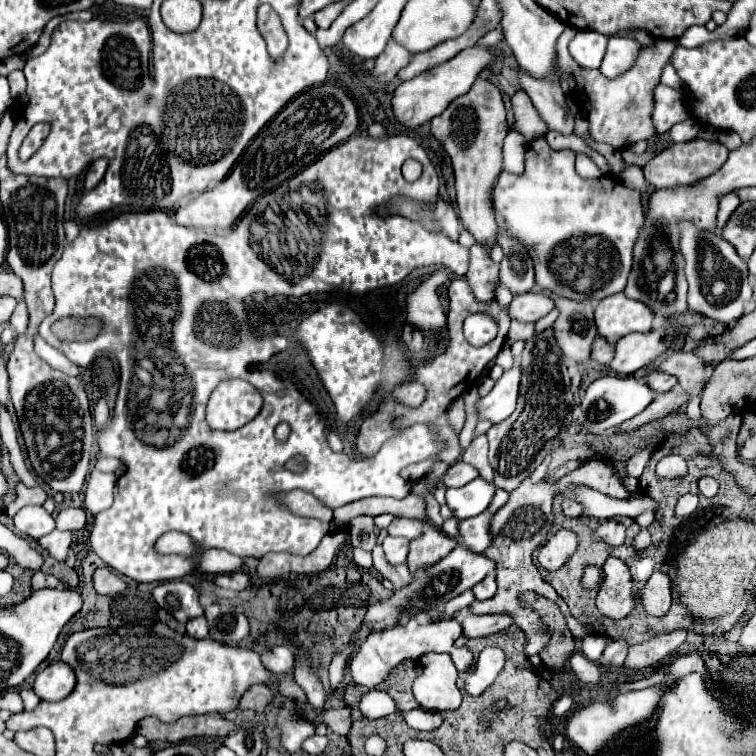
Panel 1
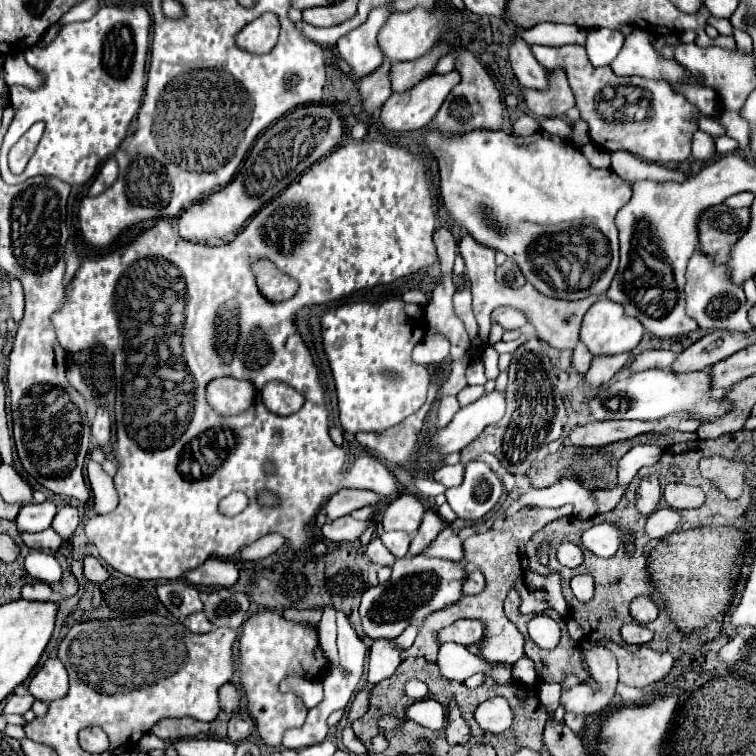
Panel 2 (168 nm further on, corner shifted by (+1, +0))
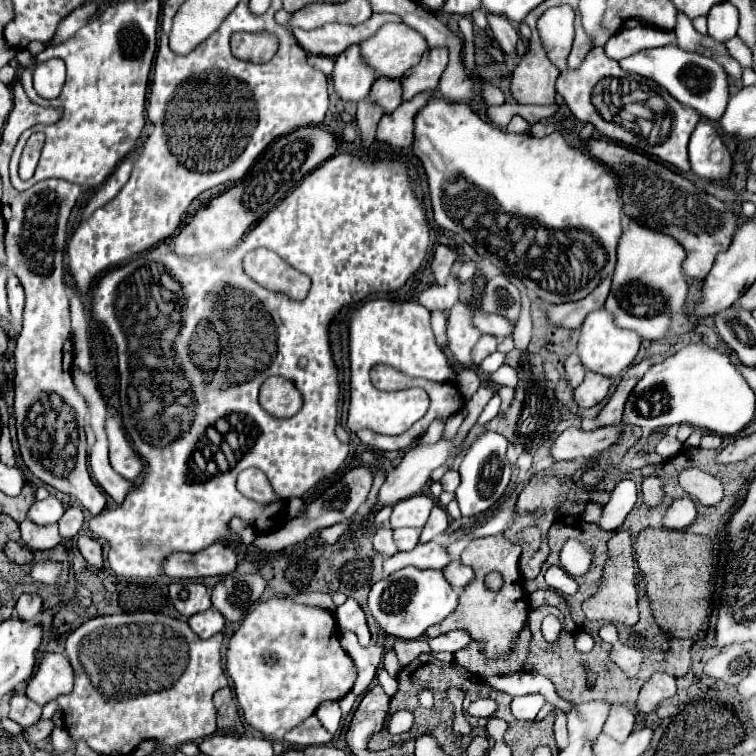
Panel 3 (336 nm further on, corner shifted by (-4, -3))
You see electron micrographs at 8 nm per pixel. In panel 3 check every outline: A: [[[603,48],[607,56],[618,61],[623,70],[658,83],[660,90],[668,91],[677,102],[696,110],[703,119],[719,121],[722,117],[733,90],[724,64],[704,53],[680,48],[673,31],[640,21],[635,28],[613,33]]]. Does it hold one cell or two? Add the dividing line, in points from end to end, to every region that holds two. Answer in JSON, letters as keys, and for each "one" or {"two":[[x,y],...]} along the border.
{"A":{"two":[[676,44],[645,49],[622,57],[618,61]]}}

